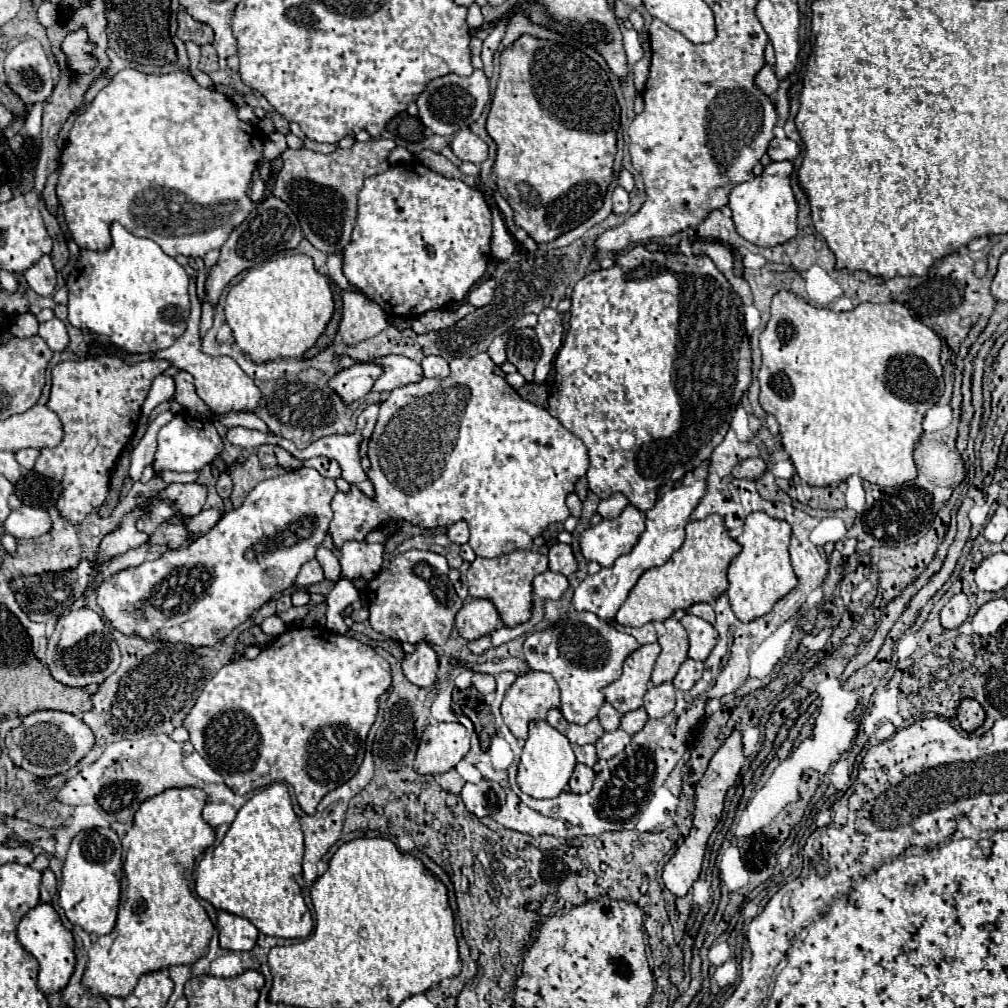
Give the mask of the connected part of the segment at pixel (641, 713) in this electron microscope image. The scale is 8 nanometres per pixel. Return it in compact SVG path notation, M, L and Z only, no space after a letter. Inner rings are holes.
M637 708L637 710L633 710L633 712L623 714L623 718L621 718L621 728L633 736L633 734L637 734L637 732L645 726L647 718L649 718L649 716L647 716L645 708Z

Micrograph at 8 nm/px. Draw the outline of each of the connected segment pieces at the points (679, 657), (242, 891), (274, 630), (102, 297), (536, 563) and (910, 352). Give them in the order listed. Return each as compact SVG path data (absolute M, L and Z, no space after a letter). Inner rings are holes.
M667 618L665 628L667 628L667 634L659 638L661 654L655 662L653 676L651 676L651 682L655 686L663 684L663 682L671 682L675 678L679 666L687 660L687 650L689 650L687 632L679 620Z
M273 782L241 806L223 842L215 846L209 856L203 856L203 860L197 864L195 892L199 898L211 902L215 910L225 910L229 914L247 918L257 926L261 934L303 940L311 934L313 920L309 908L305 906L301 888L297 884L297 878L301 876L301 860L303 860L303 832L293 812L289 790L283 782Z
M273 614L273 616L265 618L259 626L261 626L261 630L263 630L265 634L271 636L279 636L279 634L283 634L283 632L285 632L285 622L283 622L277 614Z
M121 224L111 226L113 244L105 252L89 252L81 250L79 262L69 274L69 322L79 330L91 330L109 342L129 350L129 352L157 352L161 348L169 348L183 332L189 320L191 300L187 292L189 276L175 258L167 256L159 244L149 238L139 238L127 232Z
M515 550L497 558L475 558L475 562L467 570L469 596L491 600L497 608L503 626L517 626L529 620L533 608L533 578L547 570L547 556L537 550Z
M781 290L773 302L771 302L771 320L767 322L765 330L759 336L761 342L761 352L763 352L763 364L759 370L759 384L761 384L761 394L759 402L765 408L767 414L773 414L781 426L779 434L783 440L785 452L791 456L791 462L803 482L809 486L831 486L847 480L849 476L859 476L871 484L879 486L901 486L905 482L911 482L917 478L917 468L913 462L913 448L919 442L923 428L921 422L925 418L925 412L937 404L945 390L943 382L943 366L939 362L941 354L941 338L925 324L915 320L909 310L903 304L889 302L889 304L859 304L851 312L833 312L829 308L815 308L805 300L797 300L793 292Z

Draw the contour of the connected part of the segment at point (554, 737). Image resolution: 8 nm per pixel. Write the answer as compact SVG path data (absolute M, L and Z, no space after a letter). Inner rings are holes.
M545 720L531 722L529 724L529 738L525 742L521 762L519 762L517 784L519 784L521 792L531 798L555 798L567 790L567 784L569 784L569 778L571 778L575 764L577 764L577 760L575 760L573 748L561 732L557 732Z

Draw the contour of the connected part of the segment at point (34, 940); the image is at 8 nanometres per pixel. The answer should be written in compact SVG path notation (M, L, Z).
M39 904L33 910L29 910L17 926L17 938L23 944L23 948L31 952L39 962L39 990L43 994L61 992L75 968L75 944L71 932L63 926L55 908L51 904Z

